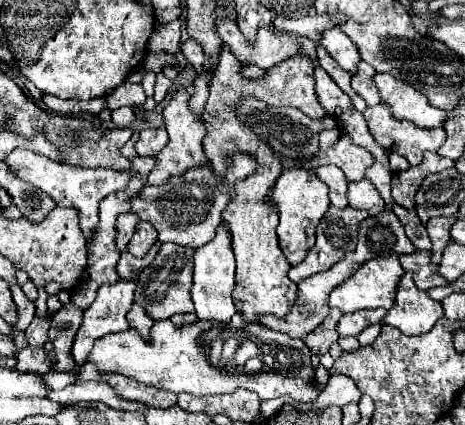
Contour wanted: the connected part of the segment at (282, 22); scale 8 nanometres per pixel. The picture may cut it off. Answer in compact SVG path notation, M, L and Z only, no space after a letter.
M277 16L273 24L277 28L281 28L281 30L295 32L295 34L307 36L313 42L317 42L323 30L335 28L343 20L345 20L343 16L303 16L303 18L283 18L283 16Z

